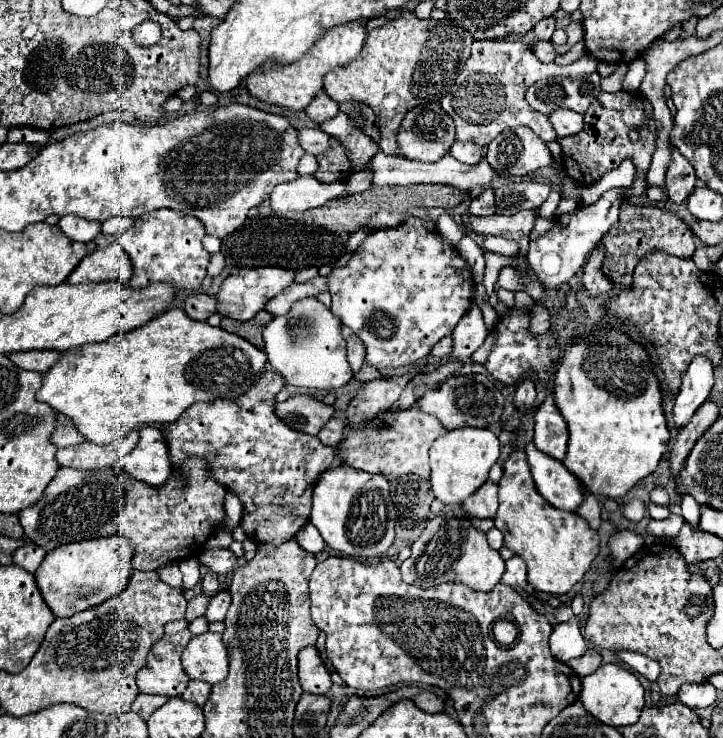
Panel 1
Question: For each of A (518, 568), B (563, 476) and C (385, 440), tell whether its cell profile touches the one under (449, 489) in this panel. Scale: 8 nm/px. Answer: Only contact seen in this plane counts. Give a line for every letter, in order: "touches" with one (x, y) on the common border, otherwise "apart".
A: apart
B: apart
C: touches (428, 452)

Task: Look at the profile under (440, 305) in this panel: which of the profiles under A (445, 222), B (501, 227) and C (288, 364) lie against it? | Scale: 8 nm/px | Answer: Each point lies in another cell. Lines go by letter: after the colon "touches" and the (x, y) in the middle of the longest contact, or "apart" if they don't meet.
A: touches (443, 239)
B: apart
C: touches (335, 315)

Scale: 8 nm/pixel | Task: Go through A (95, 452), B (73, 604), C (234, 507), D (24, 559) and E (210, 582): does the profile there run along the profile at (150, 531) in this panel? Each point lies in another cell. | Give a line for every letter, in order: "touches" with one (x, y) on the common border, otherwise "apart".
A: touches (85, 469)
B: touches (98, 538)
C: touches (225, 509)
D: touches (39, 546)
E: apart

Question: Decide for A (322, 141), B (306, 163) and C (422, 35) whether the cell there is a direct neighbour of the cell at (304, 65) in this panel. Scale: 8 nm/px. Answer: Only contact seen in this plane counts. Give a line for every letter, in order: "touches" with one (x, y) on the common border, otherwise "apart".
A: apart
B: apart
C: touches (346, 64)

